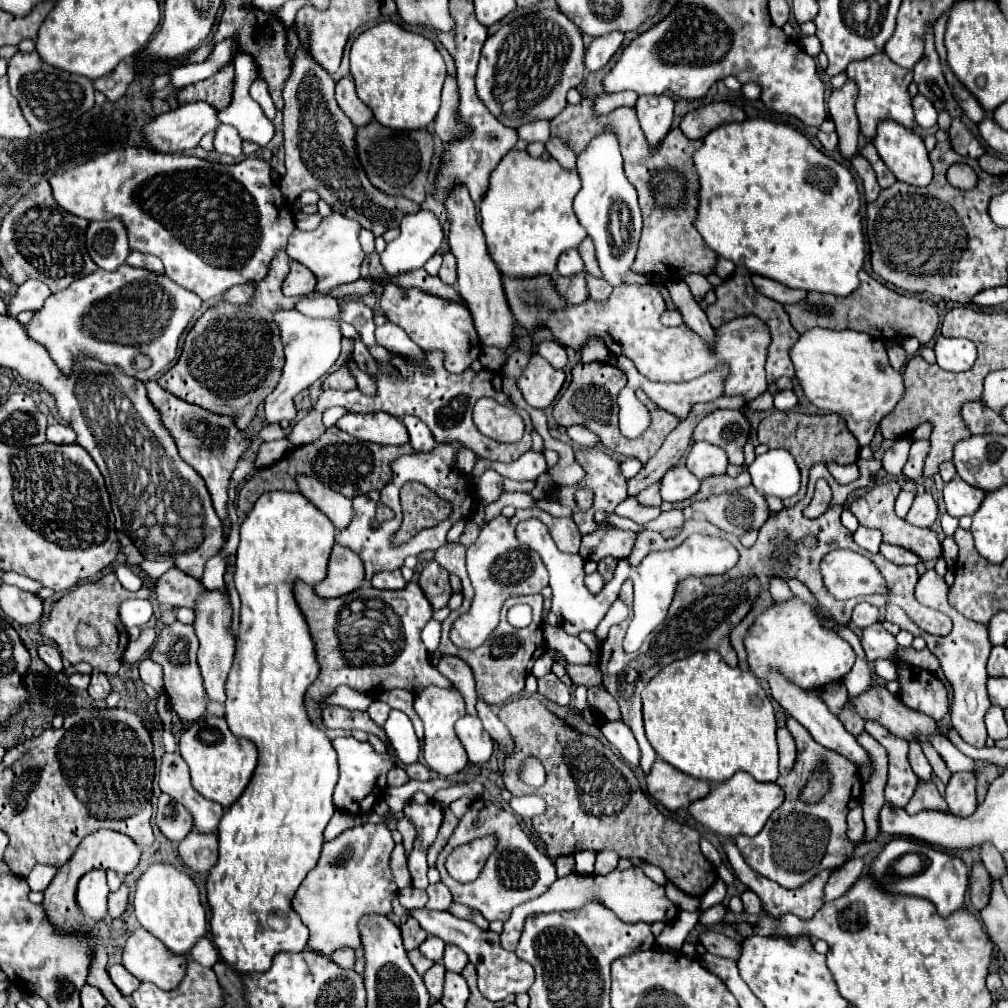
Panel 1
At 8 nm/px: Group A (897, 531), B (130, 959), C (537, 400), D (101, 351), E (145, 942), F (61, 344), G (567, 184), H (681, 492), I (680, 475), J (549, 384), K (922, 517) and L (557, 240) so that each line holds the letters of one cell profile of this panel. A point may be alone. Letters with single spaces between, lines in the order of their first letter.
A
B E
C J
D F
G L
H I
K

